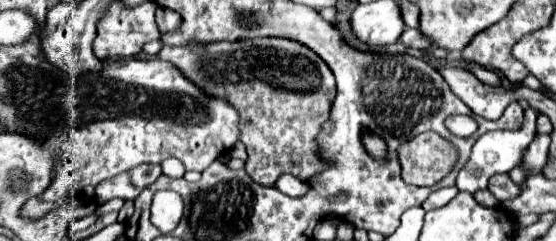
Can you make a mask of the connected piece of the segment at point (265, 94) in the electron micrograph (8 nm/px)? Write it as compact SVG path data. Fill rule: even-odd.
M265 37L211 45L163 45L159 57L181 69L207 95L229 99L239 109L241 141L249 155L245 171L255 183L275 187L277 179L285 173L309 181L309 177L329 167L319 155L317 135L329 119L337 89L333 73L311 49L297 41ZM311 81L317 81L317 91Z

